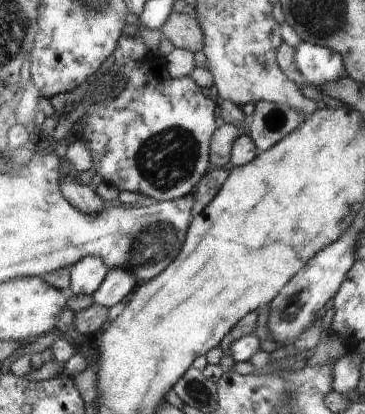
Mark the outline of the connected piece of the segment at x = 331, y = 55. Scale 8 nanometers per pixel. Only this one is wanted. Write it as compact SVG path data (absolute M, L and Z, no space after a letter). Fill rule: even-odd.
M301 42L295 48L295 63L308 85L321 89L347 75L341 54L331 48Z

